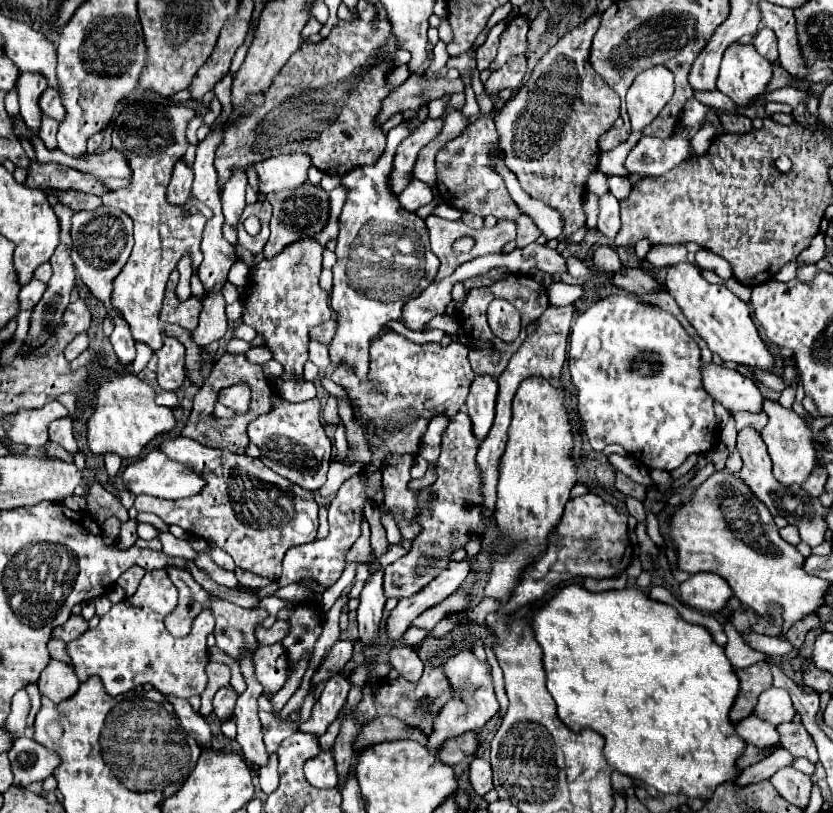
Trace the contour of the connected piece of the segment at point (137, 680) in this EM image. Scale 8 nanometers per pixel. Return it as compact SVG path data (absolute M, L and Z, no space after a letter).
M165 570L147 572L133 596L115 604L95 628L89 628L73 640L73 644L67 644L67 654L75 666L77 678L85 682L89 676L99 676L111 696L129 692L139 684L153 684L159 692L183 700L201 696L207 686L207 636L215 628L215 618L211 610L203 610L193 620L187 636L173 638L165 628L165 616L177 608L177 596L179 592Z

